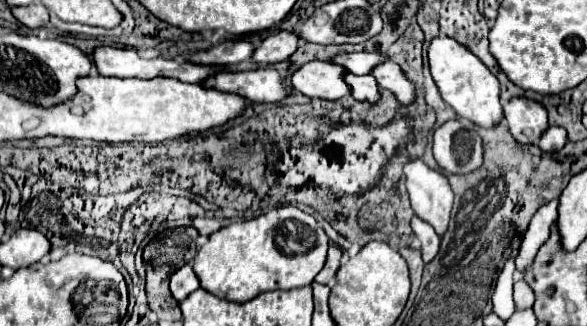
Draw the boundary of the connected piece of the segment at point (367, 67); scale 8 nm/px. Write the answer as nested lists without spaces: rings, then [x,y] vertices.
[[[343,52],[343,54],[337,54],[331,62],[345,66],[353,74],[367,74],[385,60],[387,60],[387,54],[381,54],[381,52],[351,52],[351,54]]]

